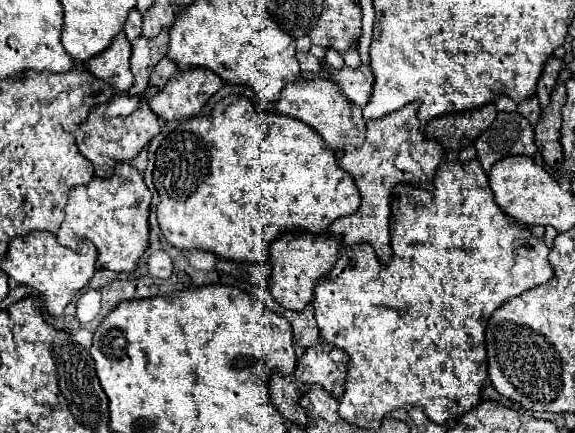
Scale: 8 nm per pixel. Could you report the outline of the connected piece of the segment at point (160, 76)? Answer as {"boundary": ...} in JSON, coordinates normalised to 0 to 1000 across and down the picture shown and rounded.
{"boundary":[[[283,134],[283,139],[270,152],[270,162],[266,162],[266,171],[263,171],[263,199],[270,199],[270,203],[280,208],[304,166],[308,166],[308,148],[304,148],[301,139],[294,139],[294,134]]]}

